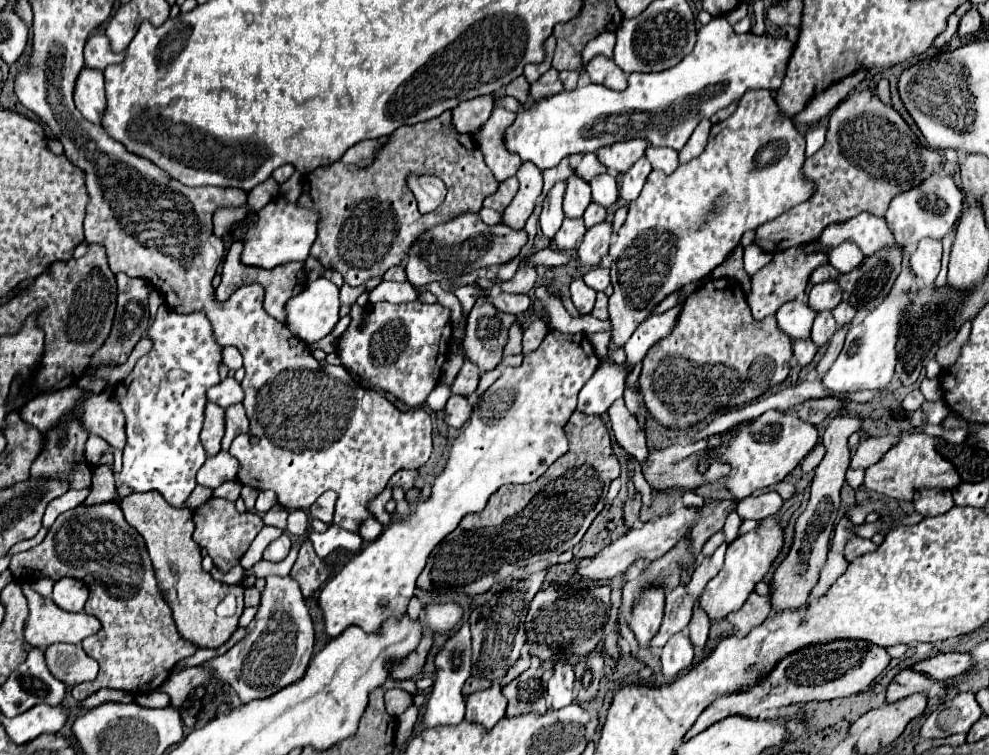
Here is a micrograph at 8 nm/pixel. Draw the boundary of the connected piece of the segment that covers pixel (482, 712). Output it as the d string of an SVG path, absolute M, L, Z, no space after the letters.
M494 683L486 691L472 693L466 699L466 721L480 723L492 729L506 715L506 699L500 691L500 683Z

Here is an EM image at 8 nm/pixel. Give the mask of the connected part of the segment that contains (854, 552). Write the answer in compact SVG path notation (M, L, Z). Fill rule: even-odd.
M856 536L846 544L844 556L848 562L851 562L859 556L875 551L877 548L878 546L870 539Z

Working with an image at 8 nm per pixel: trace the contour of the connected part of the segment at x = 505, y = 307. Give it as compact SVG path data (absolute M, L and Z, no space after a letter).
M498 293L492 297L492 303L496 309L512 315L520 315L528 309L530 299L524 293Z

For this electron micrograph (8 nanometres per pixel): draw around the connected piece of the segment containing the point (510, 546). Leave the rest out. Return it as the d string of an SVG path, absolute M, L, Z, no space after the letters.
M574 411L564 433L570 443L568 453L556 459L548 467L548 471L538 477L538 481L530 485L502 485L502 489L498 489L494 497L490 497L482 513L468 513L460 521L458 529L454 529L446 539L442 539L434 553L430 553L426 567L418 577L418 587L432 589L438 585L450 585L464 595L478 595L488 591L492 585L506 581L514 571L524 569L530 563L556 561L560 553L570 551L576 543L580 543L594 517L602 511L608 485L620 475L620 463L616 453L612 451L610 433L600 417Z

